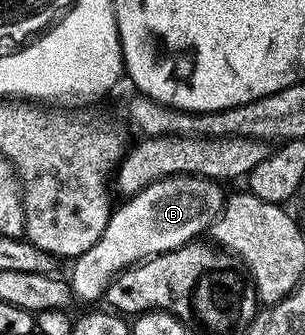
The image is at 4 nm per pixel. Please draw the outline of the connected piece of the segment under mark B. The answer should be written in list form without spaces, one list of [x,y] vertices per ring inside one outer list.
[[[184,174],[156,182],[136,198],[126,201],[125,207],[114,209],[113,218],[103,232],[103,240],[83,257],[72,263],[71,290],[85,302],[101,302],[106,290],[116,278],[161,254],[173,253],[196,243],[201,233],[208,231],[223,214],[227,201],[226,187],[210,178]]]

